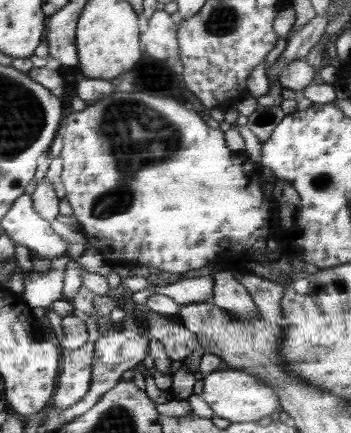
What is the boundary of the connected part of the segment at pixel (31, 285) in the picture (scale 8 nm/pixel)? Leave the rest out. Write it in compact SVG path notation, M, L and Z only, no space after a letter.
M70 256L54 261L52 271L46 274L33 272L25 278L23 295L30 307L43 307L51 309L51 306L63 299L65 295L66 272L73 259Z

